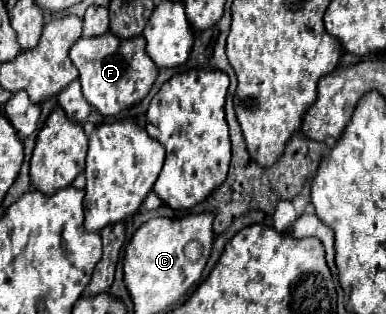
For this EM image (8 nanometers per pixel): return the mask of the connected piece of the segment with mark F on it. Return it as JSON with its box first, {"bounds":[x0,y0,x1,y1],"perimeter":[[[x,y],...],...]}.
{"bounds":[69,32,159,116],"perimeter":[[[107,32],[95,38],[79,38],[69,50],[69,58],[79,70],[79,82],[83,86],[85,100],[103,116],[113,116],[123,108],[139,104],[149,94],[159,74],[159,68],[145,52],[143,36],[123,40]]]}

